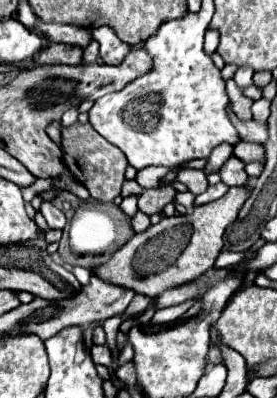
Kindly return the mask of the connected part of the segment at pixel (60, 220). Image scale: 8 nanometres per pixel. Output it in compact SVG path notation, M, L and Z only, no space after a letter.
M45 201L45 203L41 203L39 211L45 217L49 229L63 229L66 226L67 219L65 214L61 209L55 207L55 205L51 205L51 202Z

